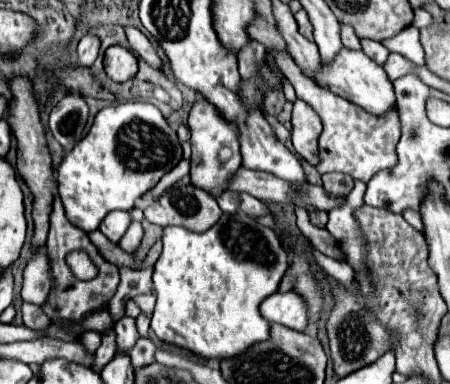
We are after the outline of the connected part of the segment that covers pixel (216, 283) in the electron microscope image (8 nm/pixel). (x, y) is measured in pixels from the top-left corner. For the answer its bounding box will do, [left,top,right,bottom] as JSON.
[151,210,287,358]

